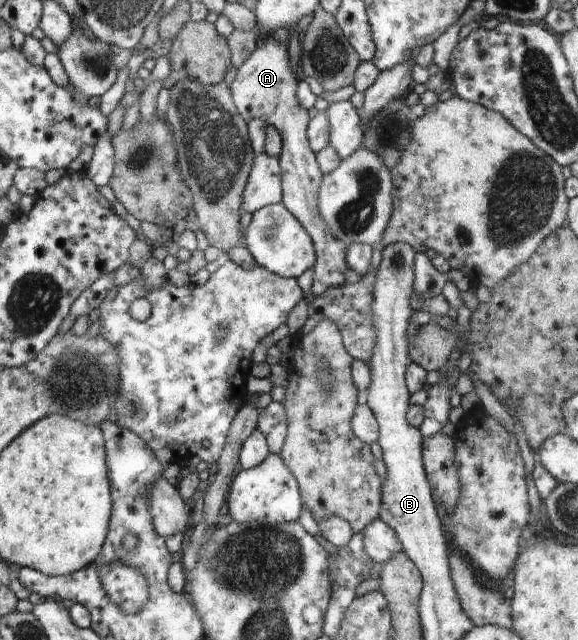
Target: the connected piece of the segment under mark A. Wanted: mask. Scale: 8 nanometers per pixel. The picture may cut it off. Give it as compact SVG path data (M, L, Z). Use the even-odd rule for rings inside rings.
M263 33L266 40L258 45L237 68L236 77L230 92L239 115L249 123L254 119L266 121L275 126L283 139L282 150L278 157L282 177L282 202L290 212L308 230L315 244L316 263L312 267L314 278L312 281L312 293L315 296L327 293L329 289L343 286L353 278L349 276L347 247L335 237L327 222L318 212L318 191L324 176L317 163L317 158L305 137L305 129L308 129L309 115L303 109L298 97L295 97L297 77L291 71L289 53L285 42L277 41L271 35Z

